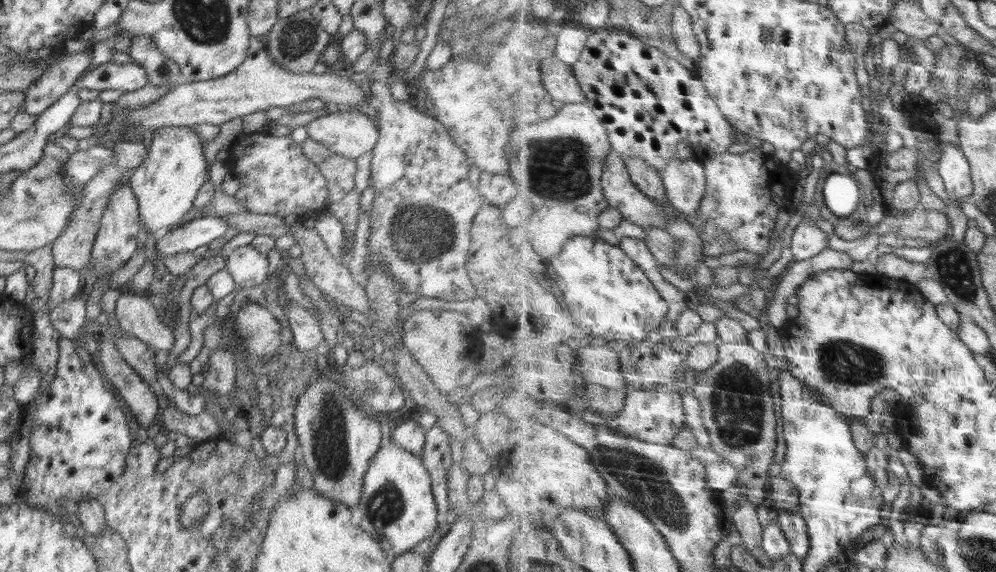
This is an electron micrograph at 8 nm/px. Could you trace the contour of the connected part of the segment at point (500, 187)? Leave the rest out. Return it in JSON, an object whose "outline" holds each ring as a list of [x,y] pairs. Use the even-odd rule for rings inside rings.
{"outline":[[[481,171],[476,182],[478,192],[486,199],[486,203],[503,208],[514,196],[519,195],[518,187],[507,174]]]}

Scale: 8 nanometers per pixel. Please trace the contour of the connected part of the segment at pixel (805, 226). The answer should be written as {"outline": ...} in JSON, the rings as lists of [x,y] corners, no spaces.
{"outline":[[[803,219],[793,235],[791,250],[795,261],[818,256],[824,249],[830,248],[830,237],[822,231],[814,220]]]}

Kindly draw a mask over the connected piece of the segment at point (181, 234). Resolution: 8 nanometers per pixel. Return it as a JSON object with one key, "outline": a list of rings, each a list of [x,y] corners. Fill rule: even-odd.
{"outline":[[[208,216],[196,218],[176,230],[171,230],[157,240],[155,248],[161,252],[161,256],[170,256],[181,252],[193,252],[199,246],[209,245],[219,238],[232,238],[232,229],[222,218]]]}

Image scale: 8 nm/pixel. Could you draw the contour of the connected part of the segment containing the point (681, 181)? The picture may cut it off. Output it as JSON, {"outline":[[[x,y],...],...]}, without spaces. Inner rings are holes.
{"outline":[[[673,160],[668,163],[667,170],[662,171],[661,175],[665,178],[669,198],[674,206],[684,212],[687,218],[700,216],[700,207],[707,196],[708,179],[707,168],[704,164],[694,160]]]}

